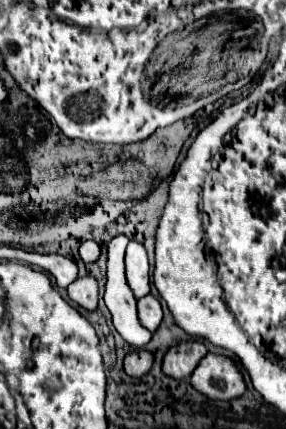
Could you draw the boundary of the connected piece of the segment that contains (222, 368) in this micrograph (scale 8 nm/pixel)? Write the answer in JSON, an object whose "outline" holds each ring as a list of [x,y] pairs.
{"outline":[[[206,354],[192,372],[190,384],[210,400],[234,400],[246,390],[236,364],[220,354]]]}

